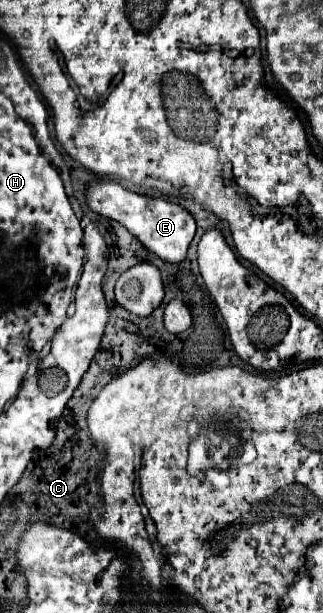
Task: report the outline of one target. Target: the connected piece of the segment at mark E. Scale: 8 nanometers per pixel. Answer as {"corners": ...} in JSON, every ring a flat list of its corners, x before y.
{"corners":[[92,181,86,187,84,195,86,195,88,207,94,213,122,223,132,235,140,239,140,243,148,251,156,253,160,259,168,263,180,263,186,257,188,245,196,233,196,221,182,205,170,203,160,197,148,197,148,195,128,191,120,183,114,183,114,181]]}

